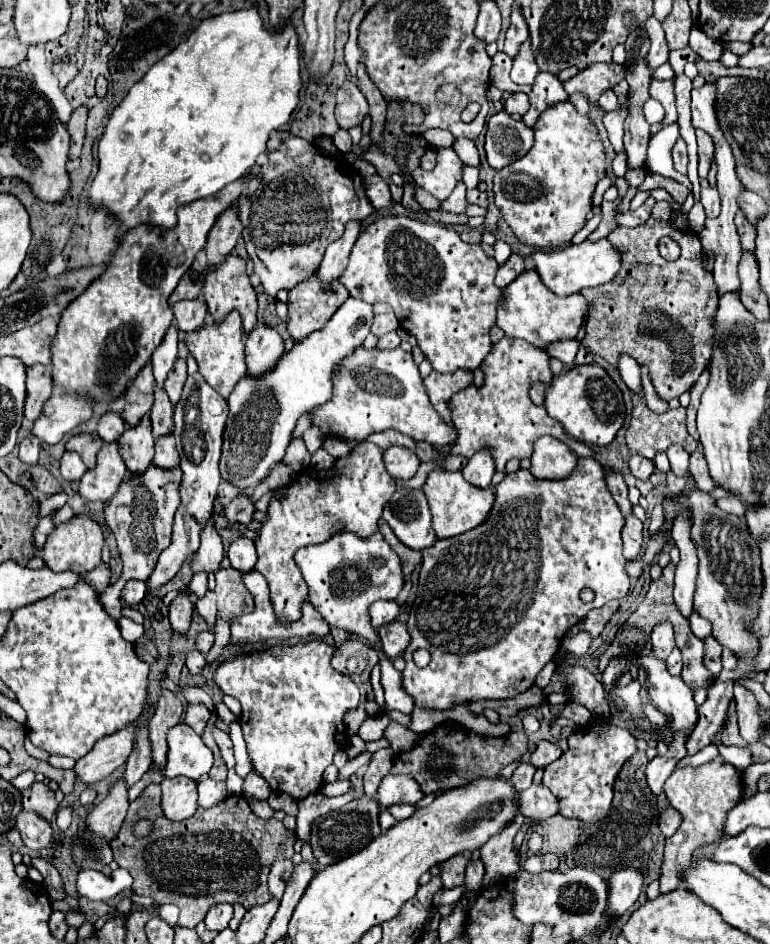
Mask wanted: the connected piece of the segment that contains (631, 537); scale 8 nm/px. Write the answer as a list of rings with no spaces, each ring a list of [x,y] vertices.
[[[629,516],[623,526],[623,554],[627,560],[633,560],[641,554],[643,548],[643,522],[637,516]]]

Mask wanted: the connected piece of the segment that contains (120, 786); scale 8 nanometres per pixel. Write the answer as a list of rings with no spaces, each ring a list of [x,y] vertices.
[[[123,778],[115,780],[105,800],[101,800],[87,816],[87,828],[95,834],[103,834],[107,840],[111,840],[119,826],[123,824],[123,818],[129,808],[129,788]]]

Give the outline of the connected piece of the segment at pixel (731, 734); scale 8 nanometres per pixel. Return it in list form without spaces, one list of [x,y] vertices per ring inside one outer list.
[[[731,698],[729,702],[729,708],[727,708],[727,714],[725,714],[725,722],[723,722],[723,728],[719,730],[721,734],[721,740],[727,742],[727,744],[737,744],[737,746],[745,746],[741,734],[739,734],[739,726],[737,726],[737,714],[735,714],[735,700]]]

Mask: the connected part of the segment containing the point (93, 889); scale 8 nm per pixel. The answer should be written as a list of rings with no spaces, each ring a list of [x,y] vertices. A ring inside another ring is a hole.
[[[123,868],[113,870],[111,876],[97,870],[83,870],[77,876],[77,894],[87,900],[109,900],[131,890],[131,884],[133,878]]]

